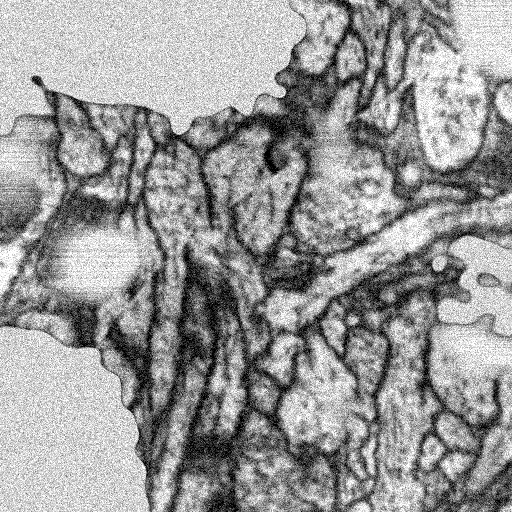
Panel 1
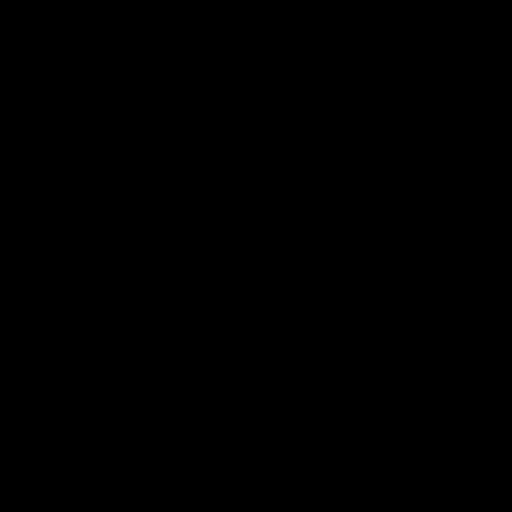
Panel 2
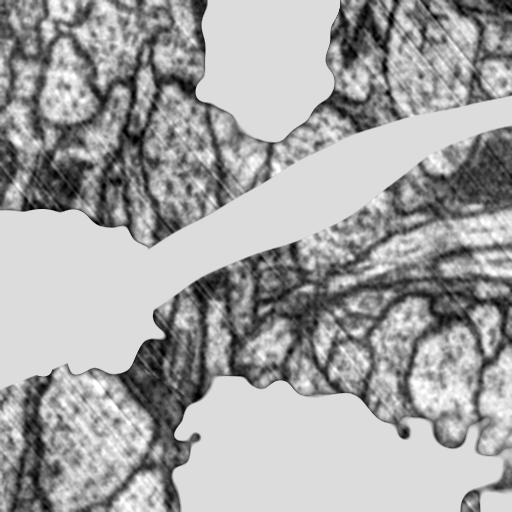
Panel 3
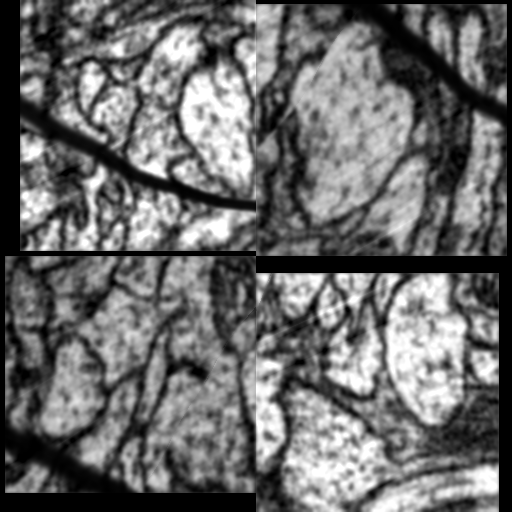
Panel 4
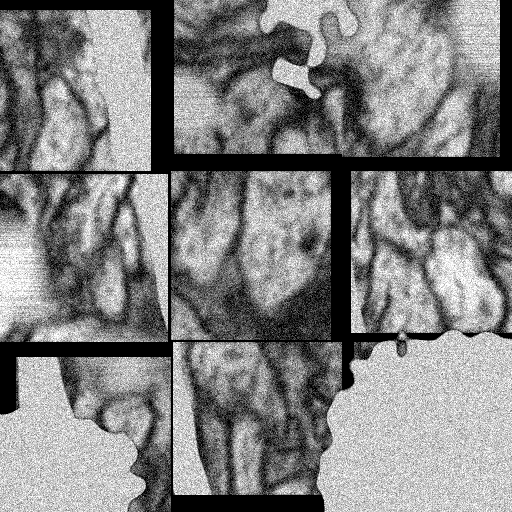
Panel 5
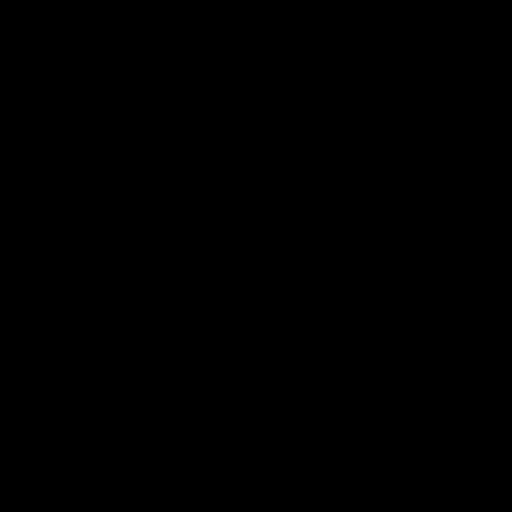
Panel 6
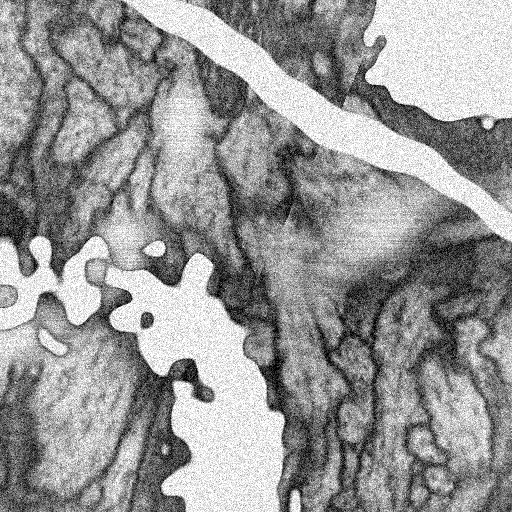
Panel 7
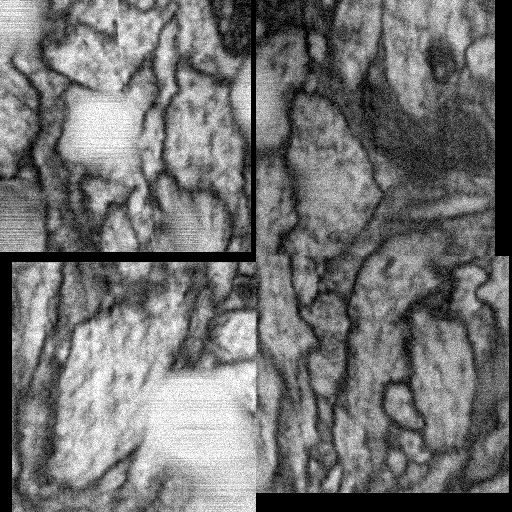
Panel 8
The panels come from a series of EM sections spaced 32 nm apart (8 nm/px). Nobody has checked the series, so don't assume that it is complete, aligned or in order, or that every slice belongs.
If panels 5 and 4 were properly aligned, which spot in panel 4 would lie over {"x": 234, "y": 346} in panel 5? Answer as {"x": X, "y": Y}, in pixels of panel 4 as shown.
{"x": 216, "y": 401}

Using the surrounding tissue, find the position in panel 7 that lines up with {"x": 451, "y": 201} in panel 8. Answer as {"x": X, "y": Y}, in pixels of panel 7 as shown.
{"x": 504, "y": 199}

